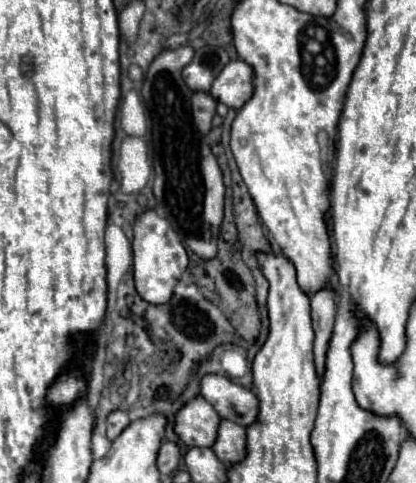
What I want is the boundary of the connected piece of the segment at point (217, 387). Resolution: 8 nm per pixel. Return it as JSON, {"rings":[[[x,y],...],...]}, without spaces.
{"rings":[[[204,374],[200,380],[200,394],[214,406],[224,420],[240,426],[256,422],[256,396],[252,390],[232,382],[228,376]]]}

